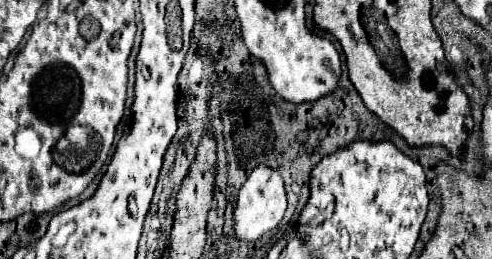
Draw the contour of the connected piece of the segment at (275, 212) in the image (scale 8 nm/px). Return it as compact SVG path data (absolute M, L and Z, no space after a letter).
M264 164L256 166L250 172L244 186L240 188L238 202L236 202L236 208L234 208L236 238L242 240L242 242L258 240L260 236L264 236L266 232L270 232L270 230L274 230L278 226L284 212L286 212L286 192L284 192L282 176L270 166L264 166Z

